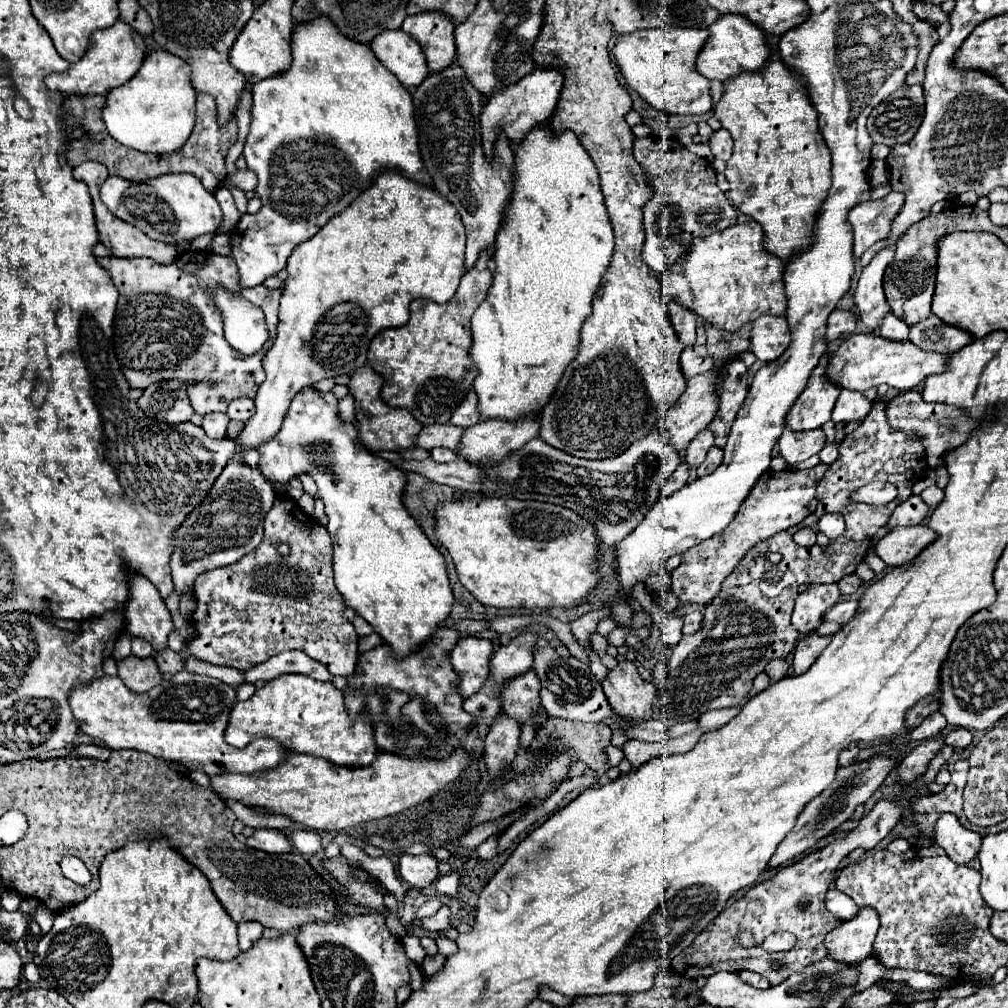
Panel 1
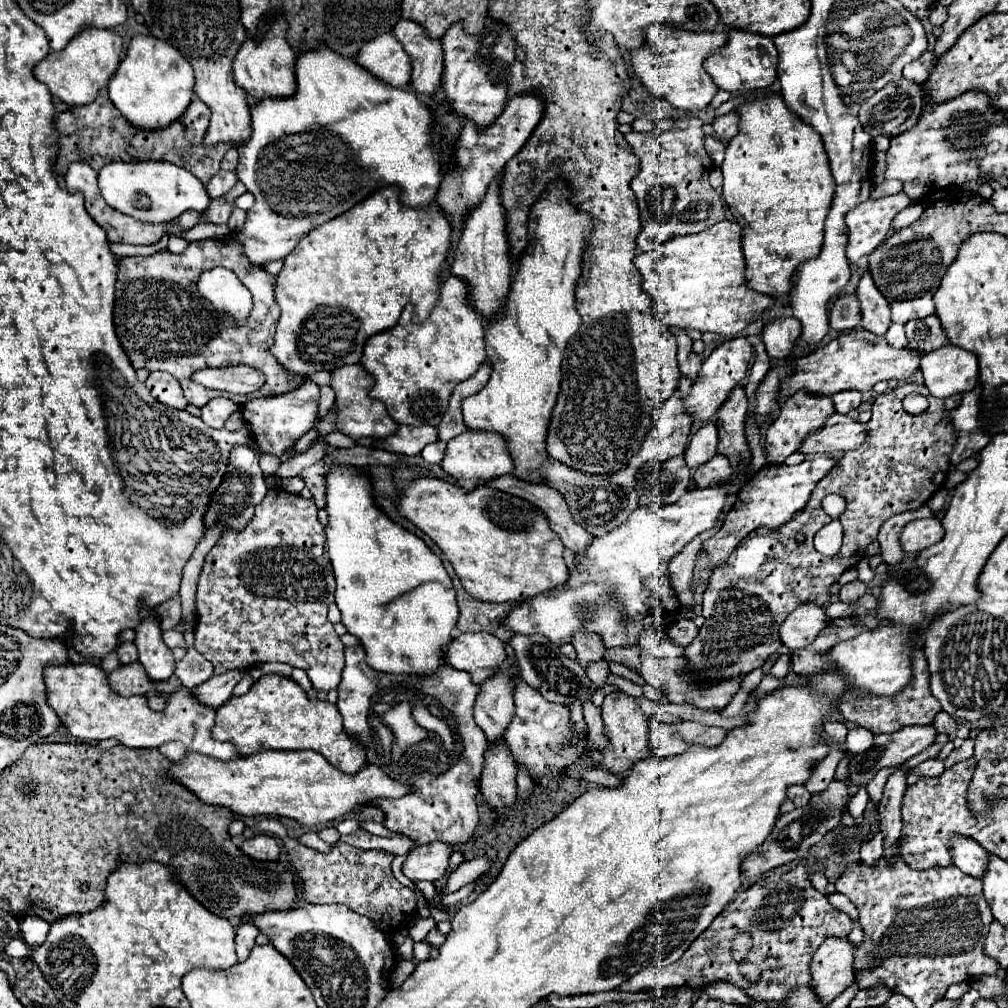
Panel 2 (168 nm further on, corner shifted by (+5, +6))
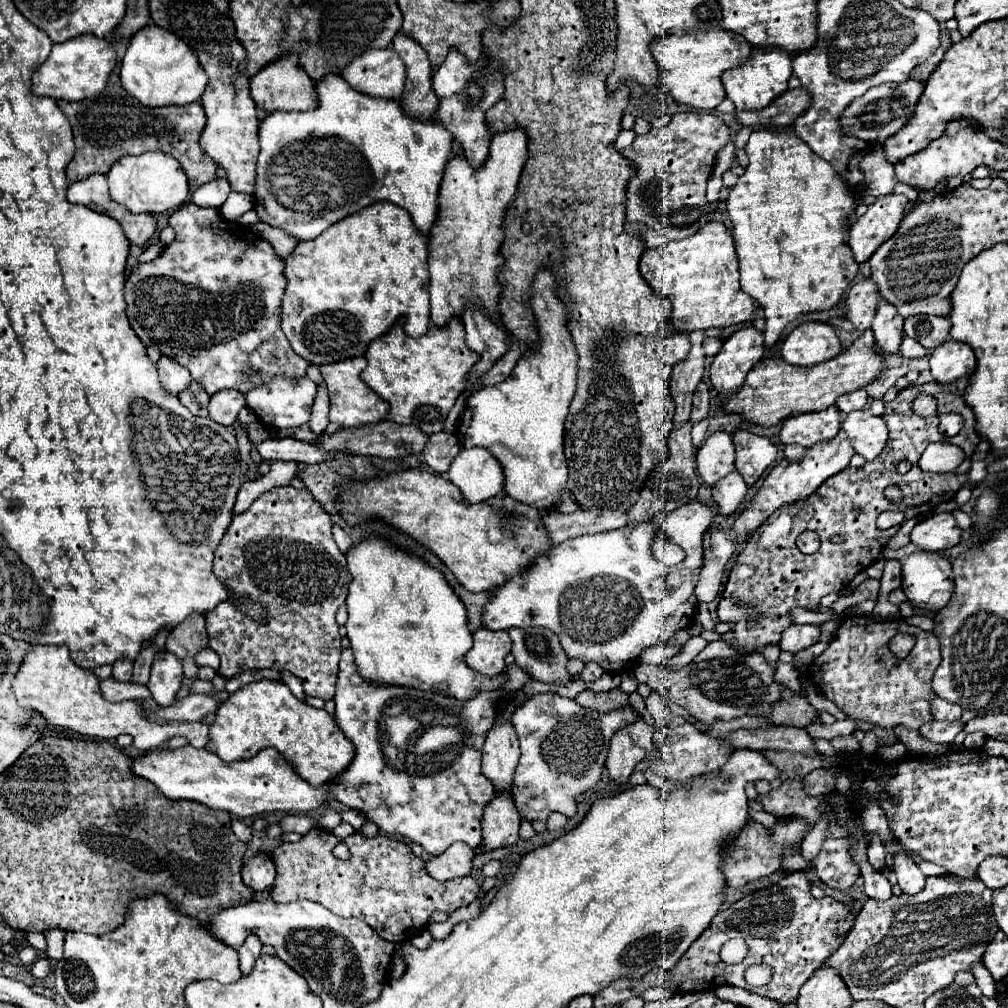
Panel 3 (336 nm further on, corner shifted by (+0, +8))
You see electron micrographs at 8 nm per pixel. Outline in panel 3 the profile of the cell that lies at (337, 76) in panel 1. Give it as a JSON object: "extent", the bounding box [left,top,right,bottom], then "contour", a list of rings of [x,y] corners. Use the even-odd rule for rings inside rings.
{"extent":[254,73,452,241],"contour":[[[330,73],[330,77],[324,77],[322,81],[316,81],[316,95],[318,95],[318,107],[312,111],[274,111],[268,113],[266,119],[260,123],[260,157],[258,157],[258,165],[256,165],[256,193],[254,193],[254,209],[260,217],[260,221],[272,225],[272,227],[280,227],[284,229],[288,235],[292,235],[296,241],[308,241],[318,237],[322,231],[296,231],[296,223],[310,223],[314,219],[324,219],[328,225],[356,213],[362,207],[368,207],[376,201],[392,201],[398,207],[404,207],[416,227],[424,233],[430,231],[430,227],[436,221],[438,215],[438,189],[440,189],[440,181],[442,181],[442,173],[446,167],[446,161],[452,157],[452,135],[450,131],[438,121],[438,119],[418,119],[418,117],[410,117],[404,113],[402,105],[394,99],[386,99],[386,97],[370,97],[370,95],[362,95],[358,93],[354,87],[346,85],[346,79],[338,73]]]}

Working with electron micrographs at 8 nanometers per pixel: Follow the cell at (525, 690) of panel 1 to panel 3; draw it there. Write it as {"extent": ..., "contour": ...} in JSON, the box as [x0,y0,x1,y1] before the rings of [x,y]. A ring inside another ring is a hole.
{"extent":[510,693,636,831],"contour":[[[534,693],[534,695],[530,695],[516,709],[516,713],[512,717],[516,733],[518,733],[518,741],[520,741],[520,761],[518,761],[510,791],[514,793],[514,801],[518,803],[520,815],[530,819],[536,831],[546,829],[546,819],[552,811],[558,811],[558,813],[564,813],[566,817],[572,817],[576,813],[576,795],[588,791],[600,779],[610,737],[620,727],[634,721],[634,717],[636,717],[636,711],[632,707],[624,707],[624,709],[618,709],[612,713],[600,713],[594,709],[580,707],[574,699],[566,699],[558,693]]]}

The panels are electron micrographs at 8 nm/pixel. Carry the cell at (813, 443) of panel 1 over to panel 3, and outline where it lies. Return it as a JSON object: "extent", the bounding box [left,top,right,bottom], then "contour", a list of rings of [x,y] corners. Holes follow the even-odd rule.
{"extent":[840,409,888,461],"contour":[[[864,409],[848,413],[840,427],[848,435],[854,451],[866,461],[876,459],[888,441],[888,429],[882,417],[876,417]]]}

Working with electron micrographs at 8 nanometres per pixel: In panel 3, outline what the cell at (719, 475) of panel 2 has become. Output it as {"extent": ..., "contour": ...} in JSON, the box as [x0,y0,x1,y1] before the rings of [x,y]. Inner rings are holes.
{"extent":[712,471,748,515],"contour":[[[734,471],[722,477],[722,481],[718,481],[718,485],[712,487],[712,497],[718,503],[718,511],[722,515],[730,515],[740,509],[746,491],[748,491],[748,485],[744,483],[742,475]]]}

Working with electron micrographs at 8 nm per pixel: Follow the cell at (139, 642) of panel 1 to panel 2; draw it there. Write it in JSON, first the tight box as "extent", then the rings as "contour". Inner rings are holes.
{"extent":[117,641,139,665],"contour":[[[125,641],[125,643],[121,643],[121,645],[117,647],[117,655],[119,655],[119,663],[121,663],[121,665],[129,665],[129,663],[139,661],[135,643],[127,643],[127,641]]]}

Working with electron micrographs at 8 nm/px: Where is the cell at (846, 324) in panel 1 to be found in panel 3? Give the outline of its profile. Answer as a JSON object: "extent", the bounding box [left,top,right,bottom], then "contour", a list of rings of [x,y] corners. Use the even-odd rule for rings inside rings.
{"extent":[844,279,878,333],"contour":[[[864,279],[852,285],[848,291],[848,297],[844,299],[844,309],[846,309],[846,319],[862,333],[870,327],[872,317],[876,313],[876,303],[878,303],[878,287],[874,281]]]}

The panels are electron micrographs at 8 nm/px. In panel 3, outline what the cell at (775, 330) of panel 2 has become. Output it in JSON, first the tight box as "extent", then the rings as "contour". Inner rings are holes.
{"extent":[780,321,840,367],"contour":[[[806,321],[782,339],[780,353],[792,365],[810,367],[836,357],[840,353],[840,341],[830,325]]]}

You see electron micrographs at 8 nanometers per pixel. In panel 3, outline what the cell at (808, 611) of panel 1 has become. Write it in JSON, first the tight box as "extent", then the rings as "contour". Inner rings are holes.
{"extent":[780,625,820,653],"contour":[[[790,625],[784,629],[780,639],[780,649],[796,653],[800,649],[806,649],[820,639],[820,625]]]}

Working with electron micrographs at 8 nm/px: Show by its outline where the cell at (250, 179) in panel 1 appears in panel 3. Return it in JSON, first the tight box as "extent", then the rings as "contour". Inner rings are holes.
{"extent":[192,179,230,207],"contour":[[[214,179],[192,193],[192,201],[200,207],[220,207],[230,195],[230,183],[226,179]]]}

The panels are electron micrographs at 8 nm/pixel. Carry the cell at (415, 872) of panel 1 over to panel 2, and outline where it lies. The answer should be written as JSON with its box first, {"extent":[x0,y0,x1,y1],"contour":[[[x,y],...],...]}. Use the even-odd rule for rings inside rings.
{"extent":[403,843,455,881],"contour":[[[447,843],[417,845],[409,851],[407,861],[403,863],[403,875],[411,881],[439,881],[449,869],[449,857],[455,849]]]}

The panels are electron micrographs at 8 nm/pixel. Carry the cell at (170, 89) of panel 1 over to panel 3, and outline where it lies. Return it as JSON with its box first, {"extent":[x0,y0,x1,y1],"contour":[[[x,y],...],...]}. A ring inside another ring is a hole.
{"extent":[120,25,208,107],"contour":[[[156,25],[142,27],[132,35],[128,51],[122,59],[120,81],[126,93],[136,97],[146,107],[188,105],[200,99],[208,83],[206,73],[200,69],[196,55],[174,33],[168,33]]]}

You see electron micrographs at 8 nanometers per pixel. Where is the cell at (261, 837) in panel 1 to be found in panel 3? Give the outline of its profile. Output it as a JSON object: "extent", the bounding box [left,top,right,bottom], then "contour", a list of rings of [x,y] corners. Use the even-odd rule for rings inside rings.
{"extent":[242,853,276,893],"contour":[[[254,853],[244,865],[242,865],[242,879],[248,887],[252,887],[254,891],[262,893],[266,891],[276,877],[276,867],[274,861],[270,859],[268,853]]]}

